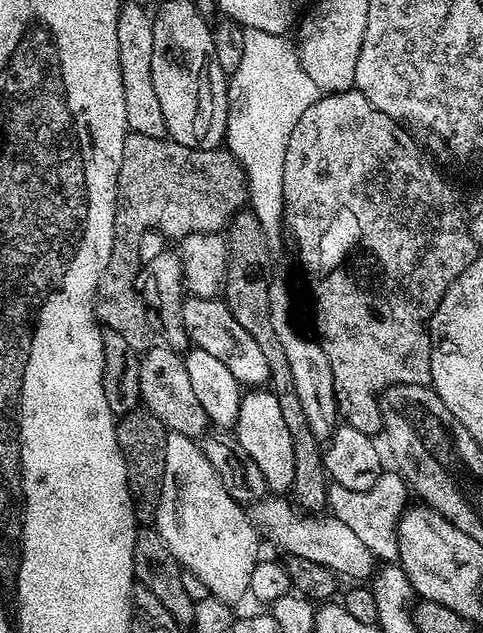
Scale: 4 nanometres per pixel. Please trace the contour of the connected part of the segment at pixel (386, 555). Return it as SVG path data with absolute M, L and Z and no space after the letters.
M385 470L378 477L376 484L365 491L355 491L335 485L329 486L327 510L332 518L342 521L342 525L347 525L353 531L354 537L359 537L362 545L366 545L366 549L370 549L377 560L399 560L396 526L400 524L400 516L406 510L402 476Z

